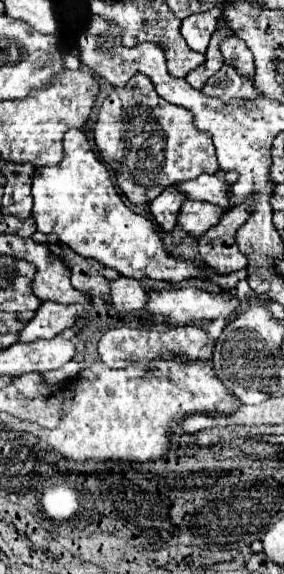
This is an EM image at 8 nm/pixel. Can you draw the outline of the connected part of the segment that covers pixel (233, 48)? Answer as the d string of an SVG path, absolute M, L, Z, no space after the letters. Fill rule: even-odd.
M231 36L231 38L227 38L227 40L223 40L219 44L219 50L223 54L225 64L233 66L243 76L253 76L253 72L255 72L255 68L253 68L253 54L245 46L245 42L241 42L237 36Z

